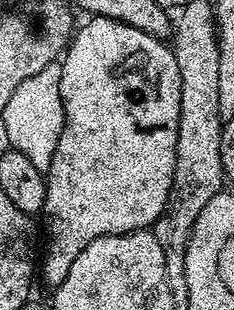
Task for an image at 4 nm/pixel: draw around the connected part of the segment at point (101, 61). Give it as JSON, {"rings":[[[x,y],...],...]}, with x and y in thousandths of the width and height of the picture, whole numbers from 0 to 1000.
{"rings":[[[423,58],[376,61],[363,87],[316,106],[261,200],[261,316],[278,326],[278,410],[252,439],[252,465],[235,465],[235,490],[218,503],[218,529],[192,561],[192,671],[184,706],[209,739],[209,784],[188,784],[184,829],[167,845],[167,897],[239,929],[269,916],[303,852],[321,852],[321,826],[372,800],[372,787],[410,768],[462,755],[556,755],[568,742],[632,742],[679,710],[697,671],[714,658],[714,632],[731,619],[739,558],[748,555],[748,503],[756,500],[756,429],[765,426],[765,361],[774,358],[774,248],[765,206],[748,194],[735,158],[692,126],[628,116],[628,103],[594,103],[594,90],[560,90],[509,65]]]}

